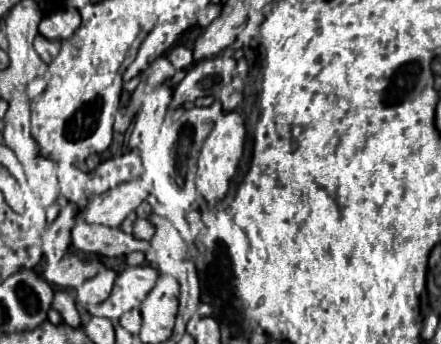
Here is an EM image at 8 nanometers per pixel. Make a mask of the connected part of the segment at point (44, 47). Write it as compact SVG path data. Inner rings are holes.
M36 36L34 48L36 48L36 52L40 54L40 58L42 58L46 64L50 64L50 60L52 60L52 58L58 54L58 50L60 50L60 42L50 42L50 40L42 38L42 36Z

